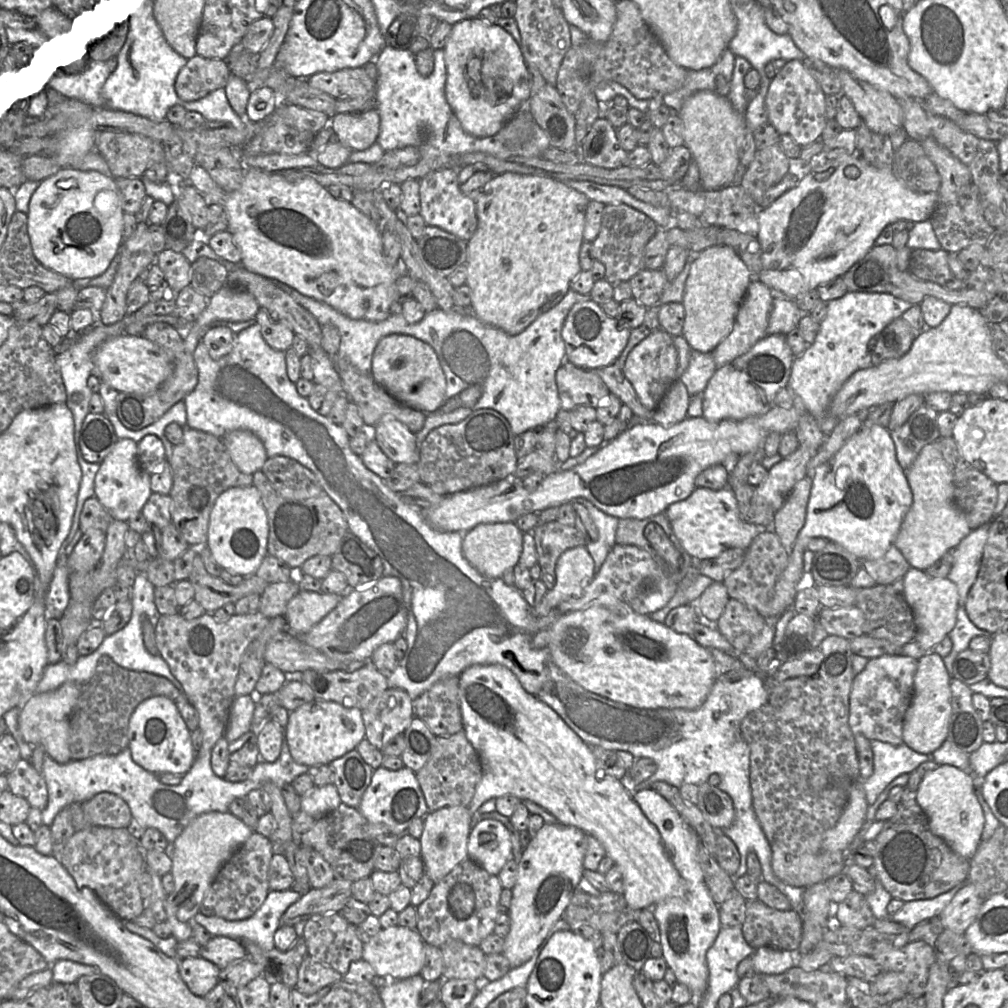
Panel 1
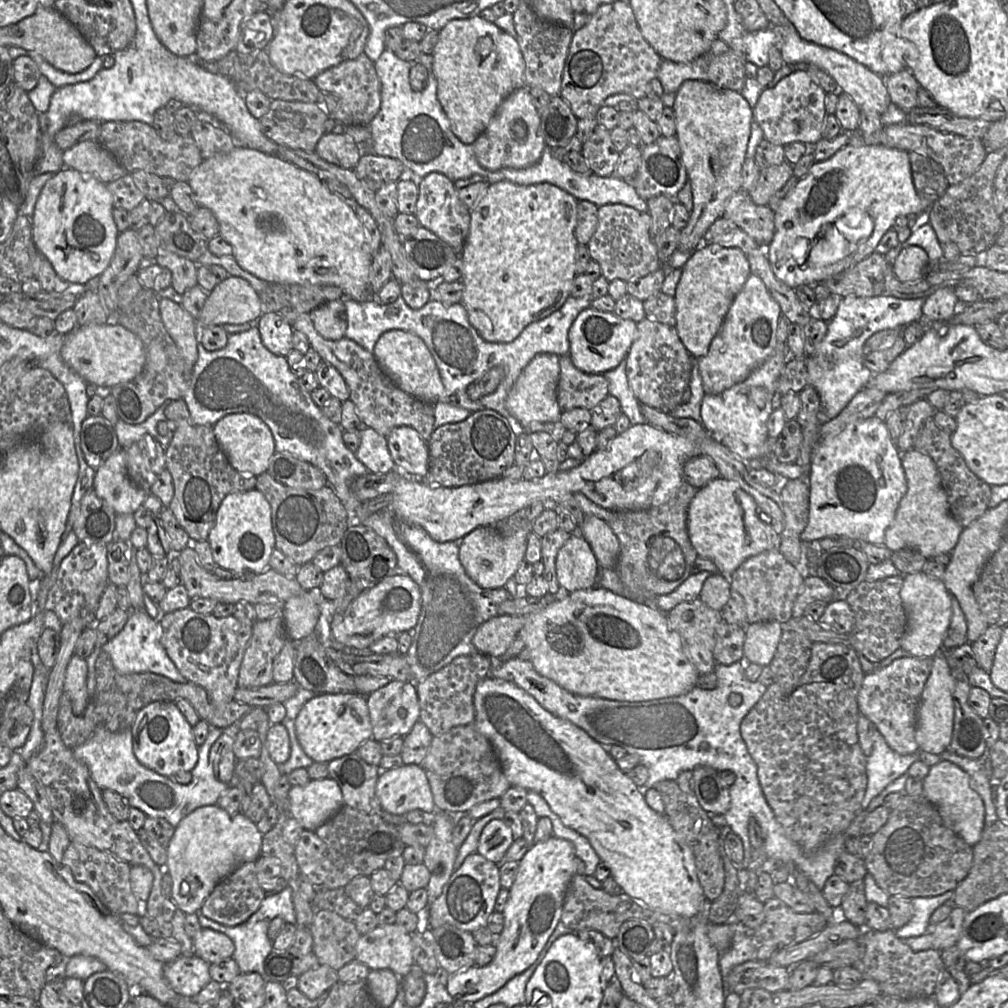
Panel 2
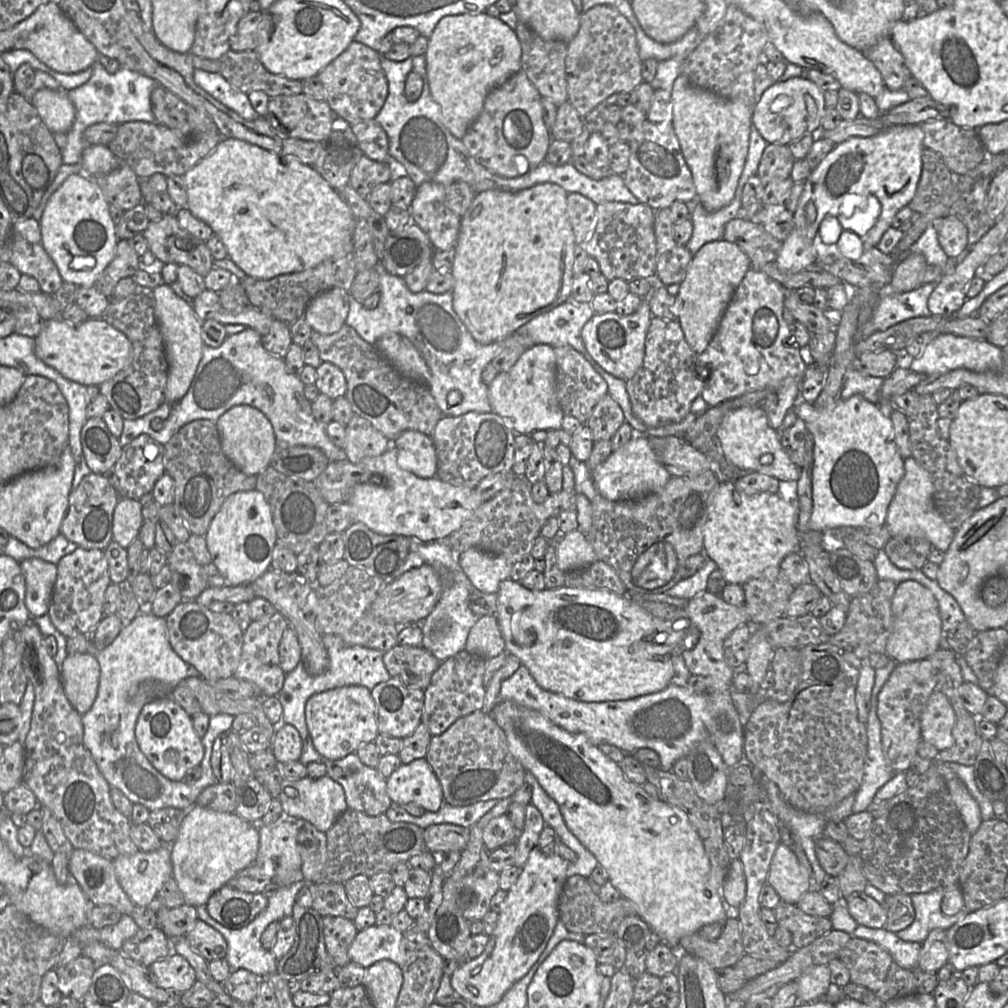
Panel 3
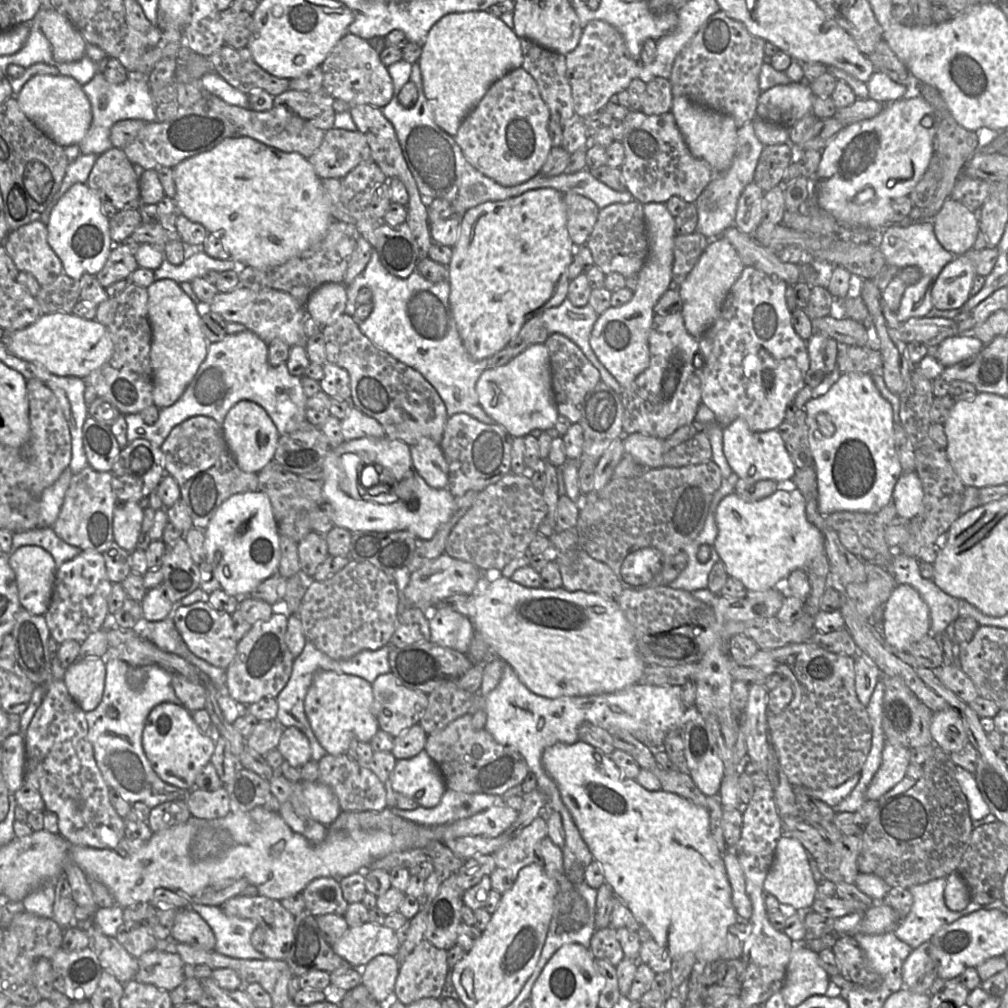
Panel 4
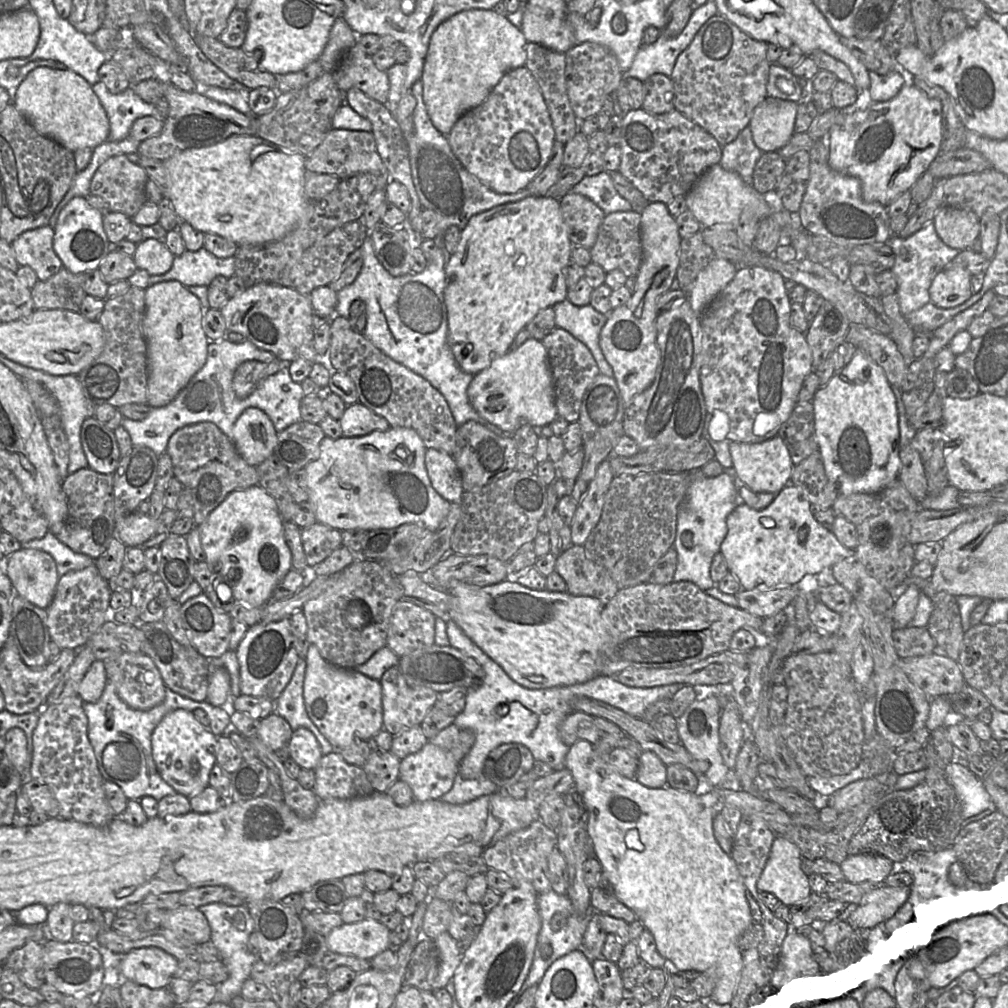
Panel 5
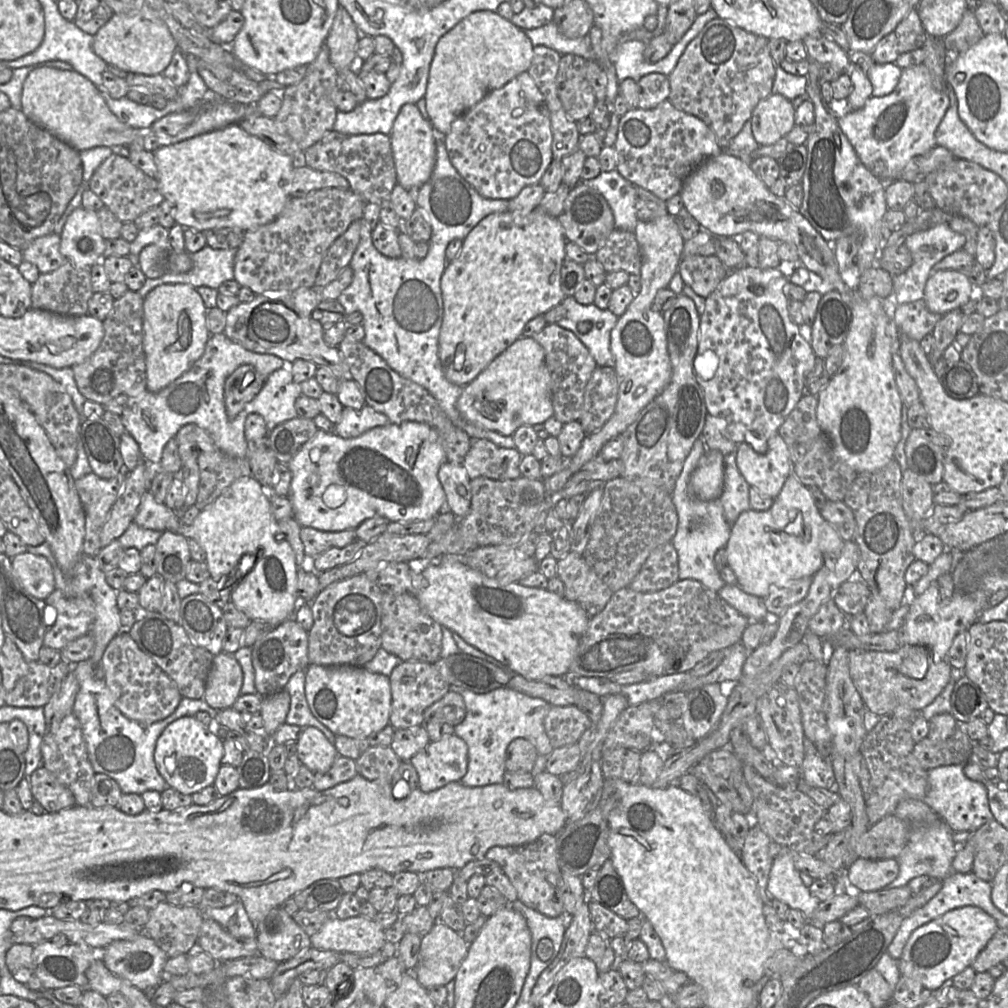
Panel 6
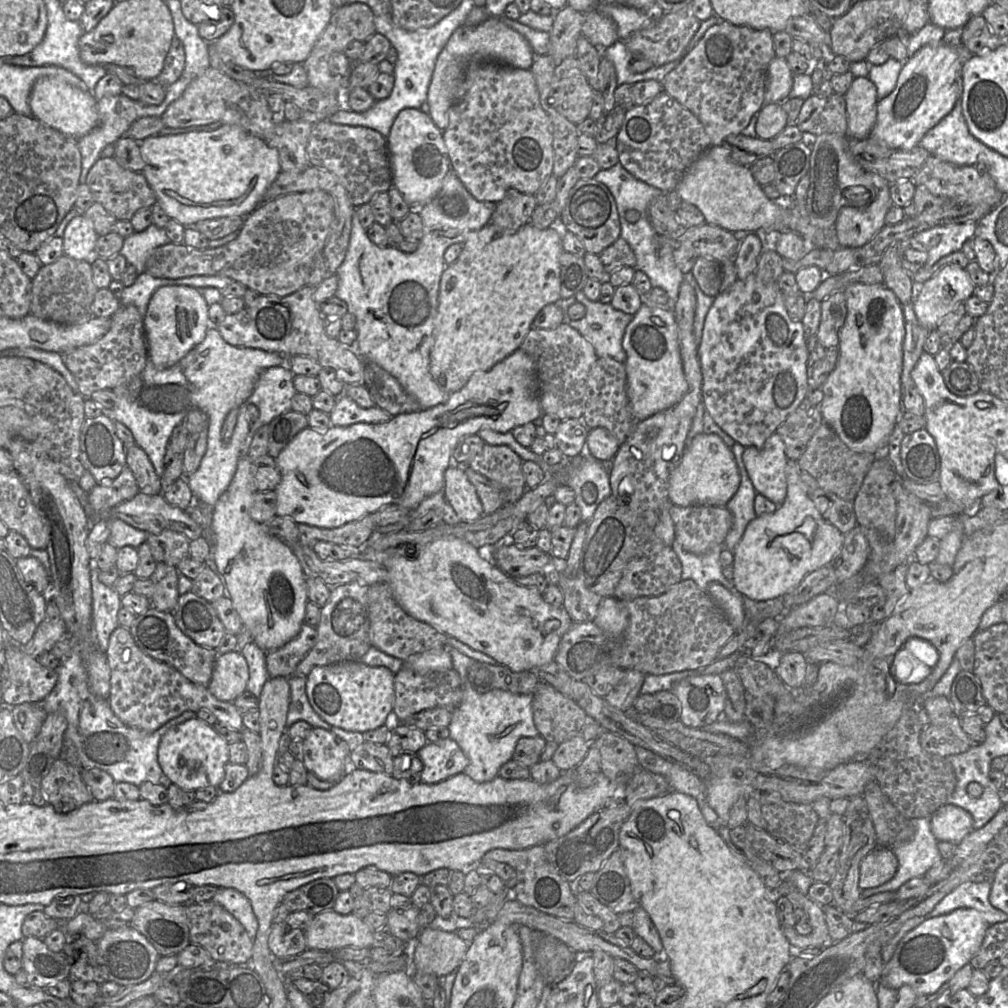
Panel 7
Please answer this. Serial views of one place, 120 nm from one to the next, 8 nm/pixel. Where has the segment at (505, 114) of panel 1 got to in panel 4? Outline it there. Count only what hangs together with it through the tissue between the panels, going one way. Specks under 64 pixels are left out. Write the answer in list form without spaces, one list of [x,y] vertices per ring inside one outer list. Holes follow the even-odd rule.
[[[488,11],[451,13],[442,17],[430,29],[418,61],[425,97],[433,105],[434,122],[445,133],[454,137],[458,129],[490,86],[508,72],[521,67],[523,54],[519,37],[500,18]]]

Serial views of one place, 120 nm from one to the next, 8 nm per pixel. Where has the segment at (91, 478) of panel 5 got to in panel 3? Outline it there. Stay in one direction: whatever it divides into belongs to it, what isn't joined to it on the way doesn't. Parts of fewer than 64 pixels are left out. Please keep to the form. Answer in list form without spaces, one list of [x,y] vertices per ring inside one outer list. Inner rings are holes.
[[[90,473],[69,494],[69,505],[60,533],[84,549],[105,550],[112,540],[113,513],[120,496],[109,475]]]

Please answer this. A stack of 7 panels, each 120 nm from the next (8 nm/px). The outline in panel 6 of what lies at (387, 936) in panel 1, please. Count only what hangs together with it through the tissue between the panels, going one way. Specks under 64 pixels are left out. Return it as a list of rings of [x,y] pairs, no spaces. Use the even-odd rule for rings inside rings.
[[[362,915],[348,919],[335,916],[310,936],[311,946],[338,953],[374,953],[385,944],[384,929]]]

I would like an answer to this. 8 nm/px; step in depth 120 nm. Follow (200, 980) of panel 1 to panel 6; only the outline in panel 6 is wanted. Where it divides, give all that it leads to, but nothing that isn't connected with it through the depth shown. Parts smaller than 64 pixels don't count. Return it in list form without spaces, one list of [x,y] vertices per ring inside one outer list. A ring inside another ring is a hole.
[[[146,934],[134,940],[117,940],[103,949],[105,967],[144,992],[163,982],[168,955]]]

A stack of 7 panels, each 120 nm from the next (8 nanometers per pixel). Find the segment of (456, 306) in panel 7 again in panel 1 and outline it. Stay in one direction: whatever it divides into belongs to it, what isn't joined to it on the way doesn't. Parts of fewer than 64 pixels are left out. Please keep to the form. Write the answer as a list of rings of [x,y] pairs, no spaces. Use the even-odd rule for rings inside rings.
[[[505,172],[494,175],[476,199],[477,228],[467,243],[467,278],[466,285],[471,290],[470,310],[483,323],[497,327],[509,335],[524,331],[540,315],[555,307],[567,294],[571,283],[582,271],[579,263],[579,251],[583,241],[585,214],[589,199],[585,194],[567,186],[564,182],[549,177],[524,175]]]

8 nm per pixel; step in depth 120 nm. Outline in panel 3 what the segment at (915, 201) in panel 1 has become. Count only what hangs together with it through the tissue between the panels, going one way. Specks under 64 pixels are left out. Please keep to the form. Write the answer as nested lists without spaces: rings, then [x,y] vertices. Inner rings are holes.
[[[903,124],[887,127],[871,137],[851,137],[835,145],[804,181],[802,194],[793,212],[794,227],[782,242],[774,261],[777,267],[783,272],[796,273],[806,264],[814,264],[816,253],[813,239],[820,230],[821,221],[825,220],[826,223],[826,219],[831,219],[832,225],[839,225],[843,231],[859,237],[858,246],[853,251],[857,252],[863,246],[876,247],[891,227],[896,213],[908,205],[915,195],[922,170],[923,138],[924,133],[919,125]]]

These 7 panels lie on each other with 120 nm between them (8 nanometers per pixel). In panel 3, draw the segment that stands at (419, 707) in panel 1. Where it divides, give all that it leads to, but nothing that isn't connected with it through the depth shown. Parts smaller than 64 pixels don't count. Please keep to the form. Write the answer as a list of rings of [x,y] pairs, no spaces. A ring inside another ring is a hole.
[[[463,650],[440,662],[431,677],[430,684],[424,690],[424,705],[421,715],[421,722],[432,736],[443,733],[457,719],[481,710],[485,697],[483,674],[486,660]]]

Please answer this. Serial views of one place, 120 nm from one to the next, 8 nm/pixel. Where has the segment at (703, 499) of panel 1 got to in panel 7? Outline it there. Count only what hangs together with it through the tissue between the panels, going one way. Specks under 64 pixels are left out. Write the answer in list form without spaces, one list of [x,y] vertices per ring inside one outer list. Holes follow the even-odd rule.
[[[787,460],[787,494],[784,502],[770,514],[751,520],[735,546],[732,563],[734,591],[755,601],[783,597],[799,585],[810,572],[826,566],[841,549],[844,534],[828,522],[818,511],[800,479],[795,460]],[[806,518],[812,518],[815,528],[810,536],[798,531]]]

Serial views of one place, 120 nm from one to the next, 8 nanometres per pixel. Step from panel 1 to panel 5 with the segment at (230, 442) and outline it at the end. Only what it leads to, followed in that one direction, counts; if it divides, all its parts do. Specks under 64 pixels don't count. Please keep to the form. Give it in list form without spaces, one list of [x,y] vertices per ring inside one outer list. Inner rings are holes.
[[[249,407],[233,425],[232,442],[244,461],[257,467],[272,455],[277,432],[262,410]]]

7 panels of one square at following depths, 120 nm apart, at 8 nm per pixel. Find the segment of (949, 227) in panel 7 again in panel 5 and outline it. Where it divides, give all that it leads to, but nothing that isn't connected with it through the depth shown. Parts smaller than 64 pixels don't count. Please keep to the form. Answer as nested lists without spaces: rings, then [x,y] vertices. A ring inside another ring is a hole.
[[[933,221],[907,238],[892,234],[886,242],[892,249],[895,262],[891,269],[897,281],[896,294],[903,316],[915,311],[930,301],[929,288],[935,276],[959,254],[959,249],[947,246],[938,236]]]

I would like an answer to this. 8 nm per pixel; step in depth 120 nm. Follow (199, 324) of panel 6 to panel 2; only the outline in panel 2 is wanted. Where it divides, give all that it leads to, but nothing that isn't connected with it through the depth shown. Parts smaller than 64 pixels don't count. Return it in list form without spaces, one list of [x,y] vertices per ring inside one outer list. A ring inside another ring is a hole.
[[[167,299],[159,300],[162,322],[177,345],[183,359],[193,365],[198,358],[198,324],[197,320],[181,305]]]

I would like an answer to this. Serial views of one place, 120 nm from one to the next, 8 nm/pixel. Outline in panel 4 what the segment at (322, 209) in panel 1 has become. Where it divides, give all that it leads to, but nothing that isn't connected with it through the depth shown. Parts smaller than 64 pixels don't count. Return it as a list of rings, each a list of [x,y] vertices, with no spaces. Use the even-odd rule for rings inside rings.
[[[233,136],[226,138],[209,151],[183,160],[173,168],[173,173],[176,186],[174,201],[179,213],[190,221],[203,225],[210,234],[216,235],[224,244],[230,258],[236,261],[239,266],[266,269],[281,265],[320,242],[334,220],[331,214],[331,198],[323,188],[322,179],[319,178],[305,157],[299,153],[282,152],[250,137]]]

